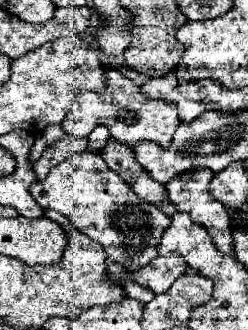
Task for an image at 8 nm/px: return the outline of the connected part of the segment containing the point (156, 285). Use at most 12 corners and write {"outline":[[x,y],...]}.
{"outline":[[179,254],[155,258],[129,272],[155,294],[165,292],[187,266]]}

